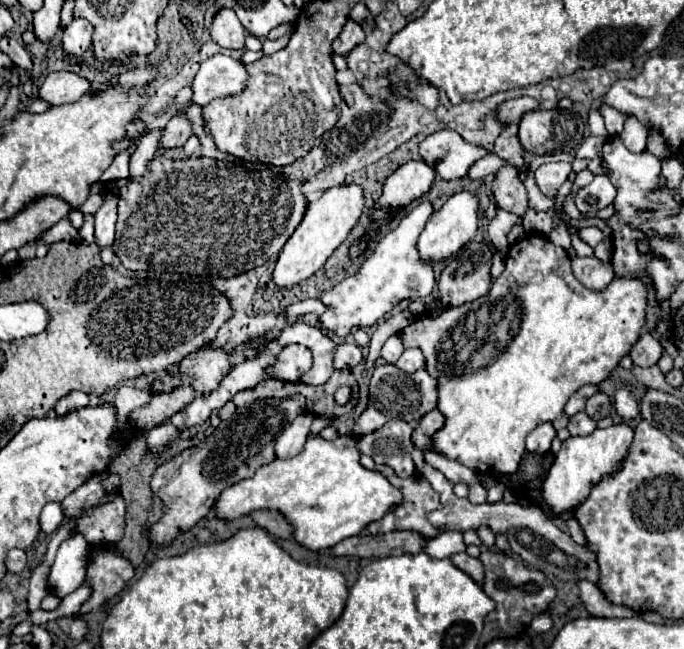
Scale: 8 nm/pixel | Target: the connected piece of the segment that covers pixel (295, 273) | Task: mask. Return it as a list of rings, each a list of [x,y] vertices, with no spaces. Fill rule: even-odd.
[[[355,182],[333,186],[325,190],[319,200],[309,202],[301,224],[295,228],[293,236],[285,242],[279,254],[279,260],[273,272],[275,284],[281,288],[291,288],[301,280],[307,280],[309,276],[313,276],[327,262],[327,258],[347,240],[347,236],[359,222],[363,208],[365,208],[365,190]]]

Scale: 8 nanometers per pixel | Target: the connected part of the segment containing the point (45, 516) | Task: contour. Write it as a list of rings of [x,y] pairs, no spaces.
[[[49,502],[41,512],[41,530],[45,534],[53,534],[65,520],[63,506],[59,502]]]

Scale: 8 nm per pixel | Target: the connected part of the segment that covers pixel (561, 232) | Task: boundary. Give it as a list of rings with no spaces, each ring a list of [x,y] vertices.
[[[561,222],[561,224],[555,224],[551,228],[551,234],[549,234],[549,240],[565,250],[571,248],[571,238],[569,238],[569,232],[567,232],[567,226]]]

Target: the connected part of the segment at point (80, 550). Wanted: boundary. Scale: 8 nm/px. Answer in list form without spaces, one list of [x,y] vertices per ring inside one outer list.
[[[75,532],[73,538],[67,538],[59,546],[55,564],[51,566],[51,574],[49,574],[49,588],[55,596],[63,598],[83,584],[85,568],[89,560],[87,552],[89,552],[89,544],[79,532]]]

